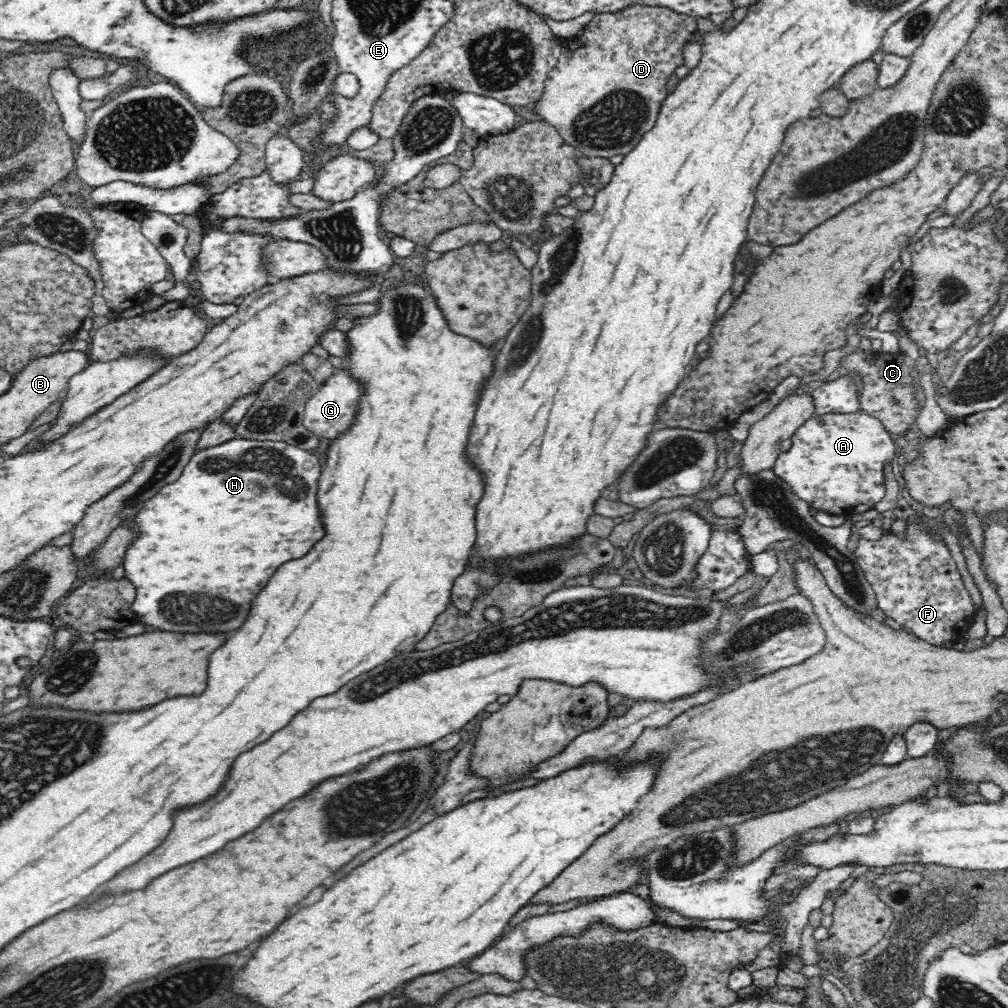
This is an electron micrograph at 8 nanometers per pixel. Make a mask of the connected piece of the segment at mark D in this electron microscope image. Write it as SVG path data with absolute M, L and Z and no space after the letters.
M635 4L619 10L618 13L598 13L588 23L588 26L586 26L580 36L560 40L560 58L556 66L554 66L554 69L548 72L545 78L543 95L534 102L534 108L532 108L532 110L534 110L538 116L542 116L542 121L546 121L550 126L553 126L561 134L564 142L567 142L570 146L575 146L577 152L580 152L582 156L610 158L611 156L616 156L616 154L628 154L628 152L640 142L644 134L652 130L652 127L656 124L660 107L663 105L663 100L668 95L665 87L666 82L668 82L668 77L675 74L675 70L679 66L684 65L682 47L686 43L697 41L700 38L698 29L696 17L691 17L666 7Z

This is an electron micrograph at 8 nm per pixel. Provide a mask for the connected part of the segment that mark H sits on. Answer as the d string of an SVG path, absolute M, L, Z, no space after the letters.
M236 437L218 446L197 450L183 468L182 474L174 482L160 488L152 498L137 509L132 520L125 522L138 526L142 530L138 534L138 540L132 546L128 546L123 560L124 576L136 586L136 600L131 604L131 612L138 614L140 622L154 628L170 630L170 632L178 632L178 630L180 632L230 632L240 628L248 616L250 602L266 586L266 582L276 572L276 568L290 558L304 556L324 536L320 512L316 506L316 484L320 476L320 468L322 465L314 454L308 454L306 450L290 446L286 442L273 440L248 440Z

